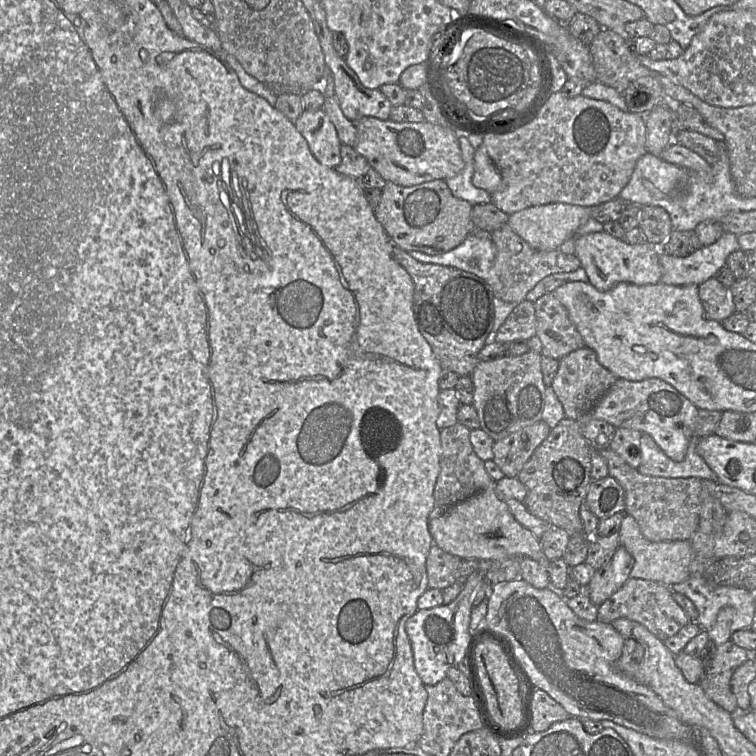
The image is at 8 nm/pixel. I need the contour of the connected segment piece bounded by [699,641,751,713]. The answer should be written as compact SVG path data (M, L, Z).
M731 641L717 646L712 662L699 682L707 697L729 713L738 709L730 686L732 674L750 656L751 653Z

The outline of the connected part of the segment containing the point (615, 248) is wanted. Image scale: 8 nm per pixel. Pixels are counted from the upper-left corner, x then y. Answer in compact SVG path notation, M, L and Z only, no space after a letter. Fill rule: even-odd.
M606 231L578 236L575 242L575 256L587 273L589 283L599 291L608 291L621 282L635 285L657 284L662 276L659 262L660 246L644 242L629 244Z

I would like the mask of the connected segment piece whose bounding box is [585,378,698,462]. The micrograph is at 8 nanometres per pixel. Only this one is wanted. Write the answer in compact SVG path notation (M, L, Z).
M618 378L585 419L603 420L615 428L648 434L671 460L681 462L693 437L697 415L697 407L673 386L659 378L642 381Z

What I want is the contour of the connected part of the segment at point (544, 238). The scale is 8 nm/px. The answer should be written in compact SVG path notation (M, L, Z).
M554 202L531 206L515 212L509 215L507 223L532 248L540 251L552 251L559 249L564 241L575 236L577 229L589 218L589 207Z

